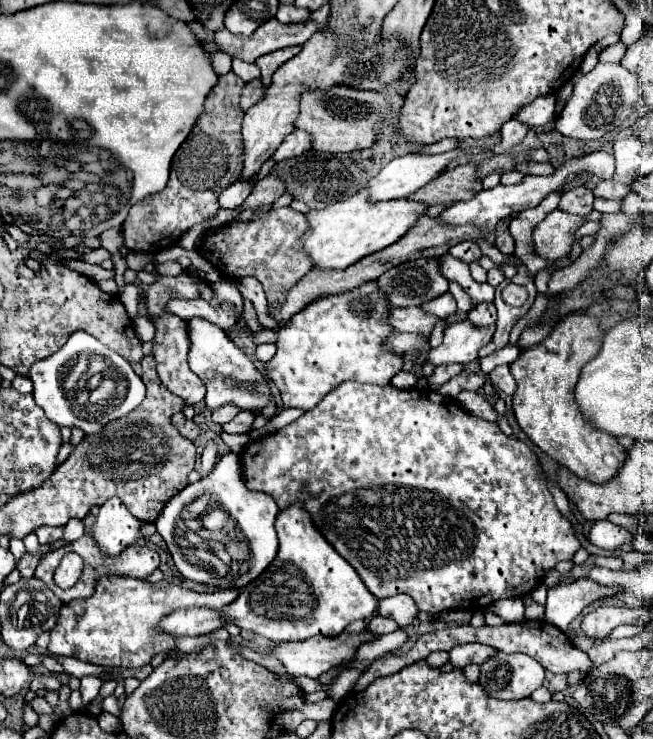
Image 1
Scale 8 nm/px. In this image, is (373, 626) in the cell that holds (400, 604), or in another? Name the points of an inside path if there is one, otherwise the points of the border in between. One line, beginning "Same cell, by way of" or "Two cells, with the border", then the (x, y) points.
Two cells, with the border (377, 613), (379, 615), (384, 616), (384, 618), (391, 618), (392, 620), (394, 620), (394, 622), (396, 622), (396, 624), (398, 624), (399, 627)

